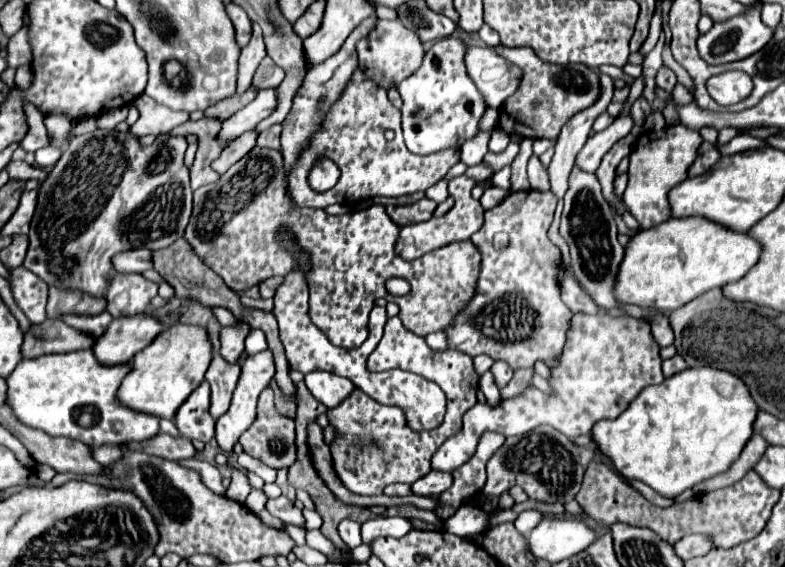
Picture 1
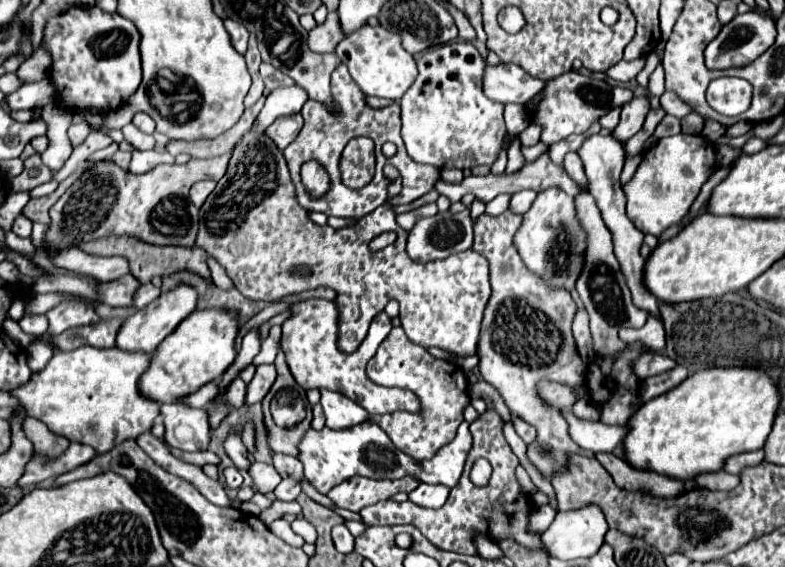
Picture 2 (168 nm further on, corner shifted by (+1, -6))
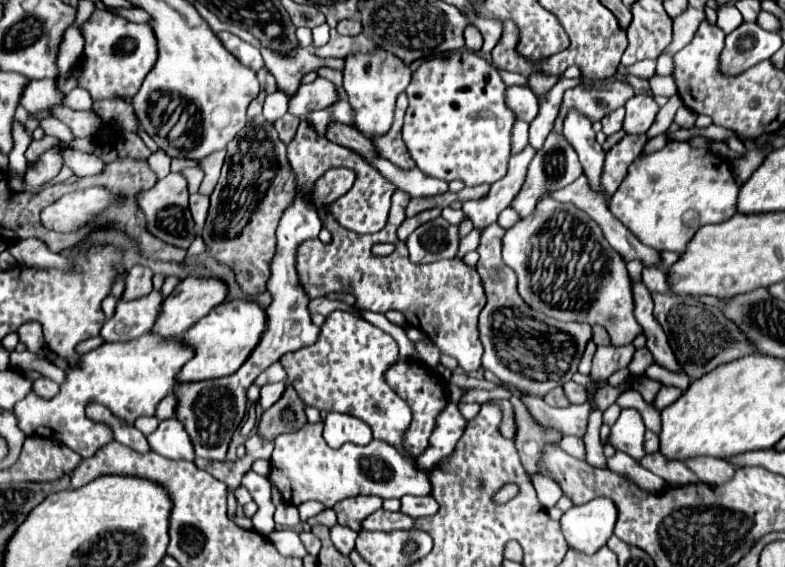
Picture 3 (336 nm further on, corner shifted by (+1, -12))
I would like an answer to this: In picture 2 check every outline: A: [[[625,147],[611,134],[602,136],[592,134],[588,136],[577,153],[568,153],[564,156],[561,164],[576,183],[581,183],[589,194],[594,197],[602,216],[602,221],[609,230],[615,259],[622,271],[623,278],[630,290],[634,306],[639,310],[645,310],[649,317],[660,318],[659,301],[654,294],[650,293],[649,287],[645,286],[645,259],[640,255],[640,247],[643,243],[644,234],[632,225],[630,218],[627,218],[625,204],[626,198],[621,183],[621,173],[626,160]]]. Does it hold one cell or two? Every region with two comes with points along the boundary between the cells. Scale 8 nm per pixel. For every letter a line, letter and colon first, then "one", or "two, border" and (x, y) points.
A: two, border (577, 152), (585, 173), (586, 187)

